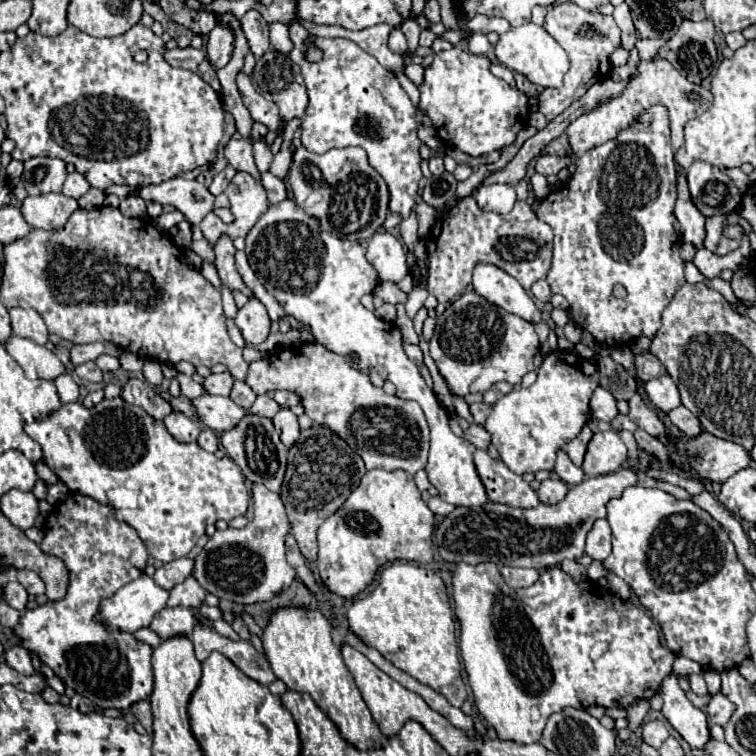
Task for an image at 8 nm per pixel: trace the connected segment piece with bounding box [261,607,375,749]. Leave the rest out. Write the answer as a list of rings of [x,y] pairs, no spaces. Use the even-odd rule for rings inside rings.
[[[305,607],[273,609],[267,627],[263,627],[261,641],[275,677],[281,679],[287,685],[287,689],[309,693],[353,747],[374,748],[372,737],[375,721],[351,673],[343,663],[339,647],[331,639],[331,623],[319,609],[305,609]]]

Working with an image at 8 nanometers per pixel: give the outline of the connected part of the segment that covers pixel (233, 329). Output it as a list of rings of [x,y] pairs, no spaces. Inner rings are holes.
[[[228,318],[226,321],[227,329],[231,340],[240,348],[244,348],[246,345],[245,340],[243,339],[241,332],[238,327],[235,325],[232,318]]]

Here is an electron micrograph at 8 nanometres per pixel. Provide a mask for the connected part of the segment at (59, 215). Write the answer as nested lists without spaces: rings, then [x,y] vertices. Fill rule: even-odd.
[[[47,193],[39,197],[25,197],[21,213],[35,229],[59,229],[79,209],[77,201],[61,193]]]

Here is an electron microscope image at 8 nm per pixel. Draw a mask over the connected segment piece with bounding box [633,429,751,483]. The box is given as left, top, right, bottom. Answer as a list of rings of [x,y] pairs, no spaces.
[[[637,429],[633,435],[637,439],[637,445],[641,449],[645,449],[647,453],[653,453],[657,457],[657,461],[661,463],[661,467],[671,465],[671,467],[677,467],[677,469],[685,471],[685,461],[687,461],[687,467],[691,467],[701,479],[709,479],[709,481],[715,481],[715,483],[725,483],[733,473],[737,473],[741,469],[747,469],[751,465],[749,453],[739,443],[719,439],[719,437],[711,435],[711,433],[703,433],[703,435],[695,437],[695,439],[675,441],[675,443],[667,443],[667,445],[663,441],[659,441],[657,437],[647,435],[641,429]]]

